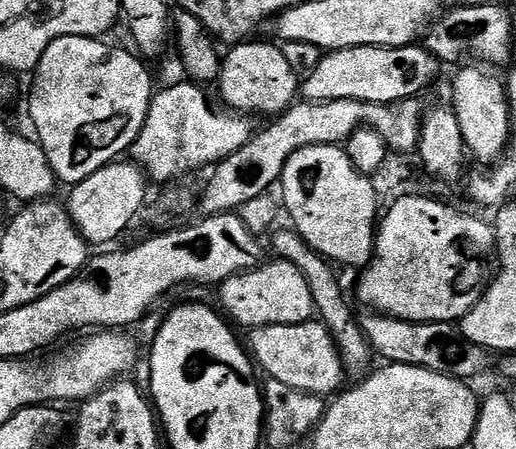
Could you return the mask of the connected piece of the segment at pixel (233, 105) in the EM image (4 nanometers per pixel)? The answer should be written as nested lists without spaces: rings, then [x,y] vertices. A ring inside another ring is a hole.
[[[257,40],[234,45],[224,54],[219,78],[219,97],[228,108],[239,113],[280,115],[298,100],[299,75],[291,67],[291,63],[287,63],[284,48],[276,44],[264,45]]]

